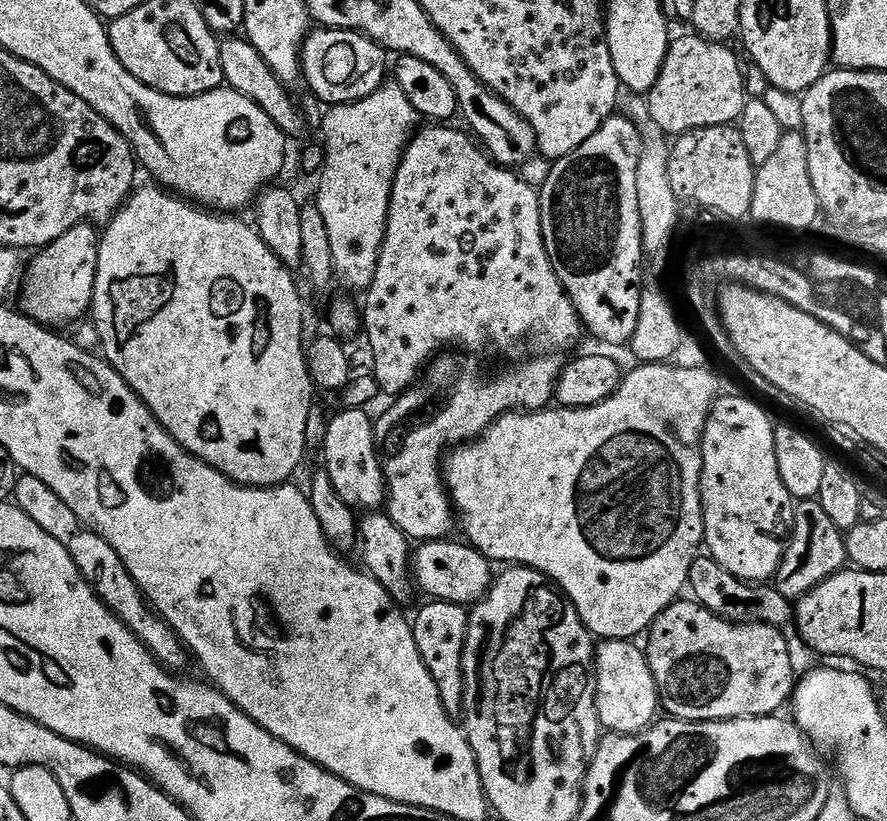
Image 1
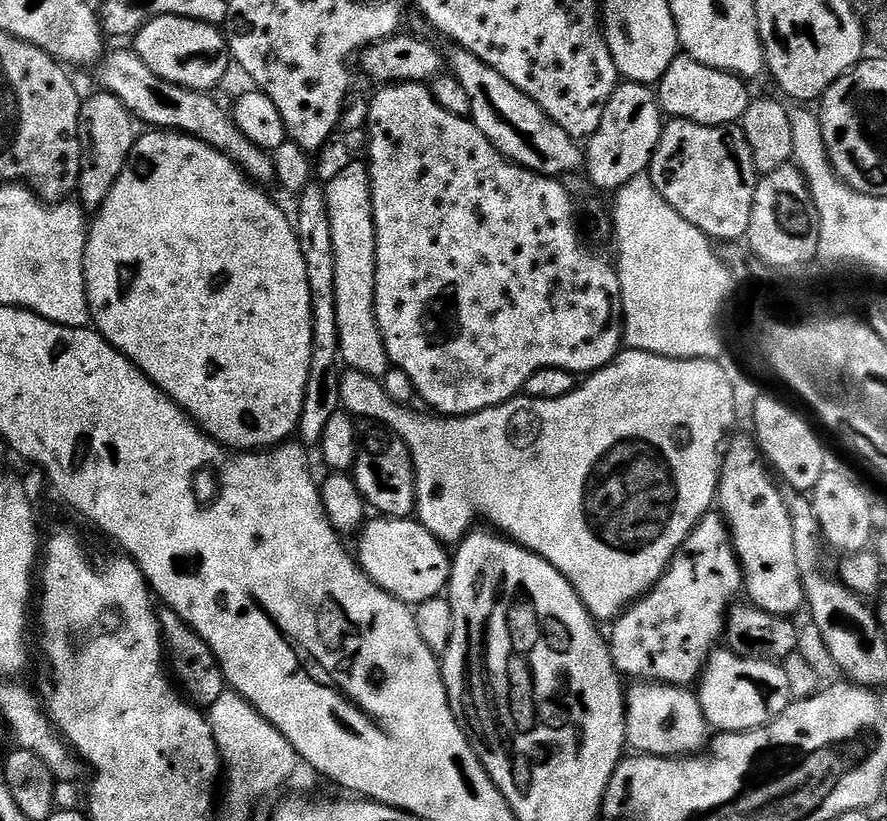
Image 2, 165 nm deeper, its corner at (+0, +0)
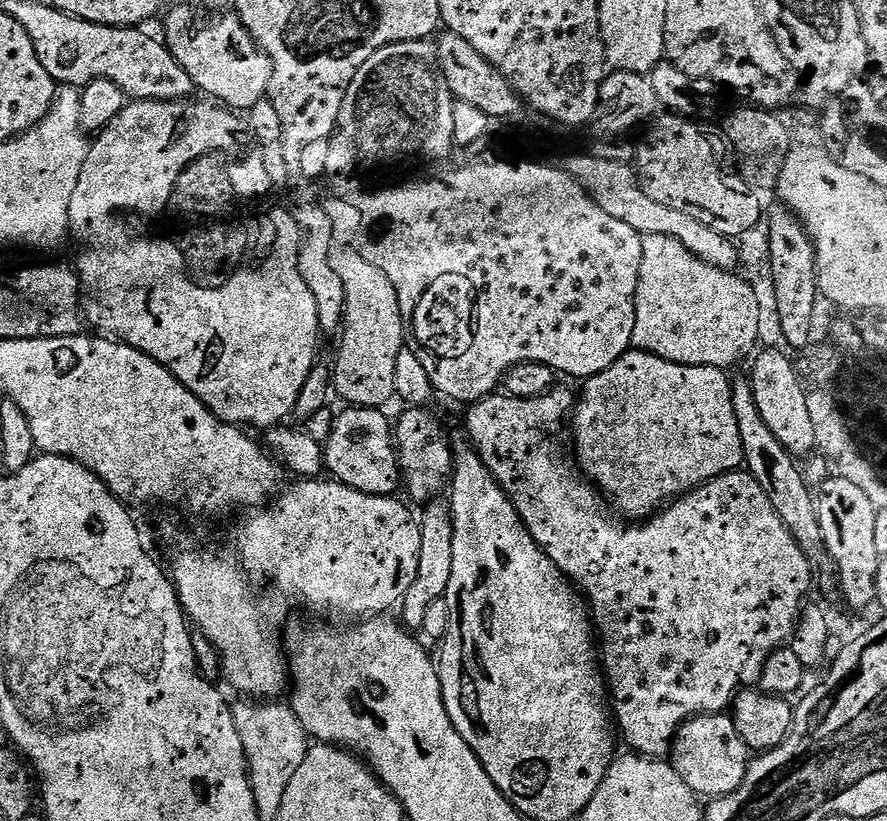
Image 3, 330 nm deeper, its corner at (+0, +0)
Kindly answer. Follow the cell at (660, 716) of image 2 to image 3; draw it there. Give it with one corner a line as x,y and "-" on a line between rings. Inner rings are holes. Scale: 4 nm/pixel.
728,714
693,716
676,731
670,753
672,769
697,797
719,798
738,790
750,763
750,749
742,742
736,723

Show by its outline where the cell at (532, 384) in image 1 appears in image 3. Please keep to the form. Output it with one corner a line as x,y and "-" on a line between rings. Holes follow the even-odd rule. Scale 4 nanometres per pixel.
348,406
335,417
327,443
323,445
327,471
341,484
362,494
395,497
402,488
400,461
394,443
394,428
379,408

